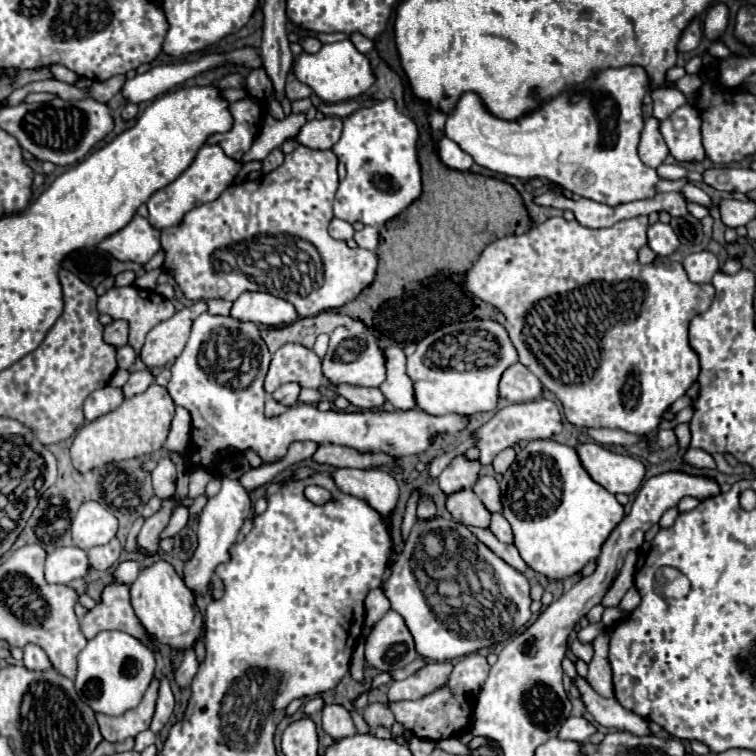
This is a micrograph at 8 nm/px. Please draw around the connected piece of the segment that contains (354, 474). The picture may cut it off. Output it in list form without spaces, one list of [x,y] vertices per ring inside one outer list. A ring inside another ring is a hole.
[[[336,468],[330,476],[340,492],[356,496],[374,508],[390,532],[390,516],[398,502],[398,484],[390,472],[380,468]]]

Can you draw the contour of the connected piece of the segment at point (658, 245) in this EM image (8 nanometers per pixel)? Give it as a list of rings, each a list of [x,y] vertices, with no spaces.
[[[656,222],[648,228],[648,246],[658,256],[668,256],[680,246],[680,240],[678,240],[678,236],[676,236],[676,232],[672,230],[670,224]]]

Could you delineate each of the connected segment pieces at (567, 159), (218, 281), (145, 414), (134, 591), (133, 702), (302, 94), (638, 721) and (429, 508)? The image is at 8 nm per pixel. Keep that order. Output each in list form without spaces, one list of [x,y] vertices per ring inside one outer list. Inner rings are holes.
[[[624,66],[624,68],[606,68],[606,70],[600,70],[596,74],[592,74],[588,80],[584,80],[584,84],[576,84],[572,86],[570,90],[562,92],[560,96],[552,98],[550,102],[540,102],[536,110],[532,112],[526,112],[524,116],[520,116],[518,120],[502,120],[502,118],[496,118],[488,112],[488,108],[484,106],[484,102],[480,100],[480,96],[476,92],[464,92],[460,96],[460,100],[456,102],[456,108],[448,114],[448,120],[446,120],[446,136],[450,140],[454,140],[462,150],[466,150],[476,164],[492,170],[492,172],[500,172],[500,174],[506,174],[506,176],[516,176],[516,178],[546,178],[554,184],[560,184],[562,188],[568,188],[572,190],[574,194],[578,196],[584,196],[584,198],[590,198],[594,202],[600,202],[600,204],[608,204],[608,206],[616,206],[616,204],[622,204],[622,202],[632,202],[632,200],[644,200],[644,198],[654,198],[656,192],[654,192],[654,184],[660,180],[656,170],[644,166],[638,158],[638,142],[640,142],[640,132],[644,128],[644,116],[642,116],[642,98],[644,94],[648,92],[648,86],[650,86],[650,80],[648,80],[648,74],[644,72],[644,68],[640,66]],[[574,92],[580,92],[582,98],[578,102],[572,102],[572,94]]]
[[[298,146],[294,152],[286,154],[282,166],[270,174],[240,186],[226,188],[218,200],[190,210],[184,216],[182,226],[164,228],[160,232],[164,272],[176,280],[182,294],[192,302],[210,298],[234,302],[242,292],[248,290],[268,292],[292,302],[300,318],[316,316],[324,310],[334,310],[356,300],[358,294],[374,282],[378,258],[376,252],[364,248],[350,250],[346,242],[334,240],[328,234],[332,202],[338,190],[336,168],[338,160],[332,150],[322,152]]]
[[[150,384],[142,394],[136,394],[124,400],[124,404],[120,404],[120,408],[116,408],[114,412],[100,416],[94,422],[84,424],[76,432],[74,442],[70,446],[74,468],[80,472],[88,472],[92,468],[100,468],[116,460],[142,458],[142,456],[158,452],[166,442],[170,422],[174,416],[174,408],[176,406],[170,394],[166,392],[166,388],[158,384]]]
[[[160,560],[154,562],[150,568],[144,568],[136,578],[136,582],[130,586],[130,598],[132,598],[134,612],[140,618],[144,630],[156,642],[170,646],[176,652],[186,652],[194,648],[194,644],[200,640],[204,624],[196,608],[194,594],[168,562]]]
[[[120,630],[100,632],[88,640],[86,648],[78,654],[78,676],[74,680],[74,686],[80,700],[84,700],[94,712],[118,716],[138,706],[148,684],[154,678],[154,668],[156,660],[152,650],[138,638]]]
[[[288,74],[288,80],[286,80],[286,98],[290,102],[294,102],[294,100],[300,100],[300,98],[310,98],[310,96],[312,96],[312,90],[306,84],[298,82],[292,74]]]
[[[568,656],[564,658],[562,662],[562,668],[564,672],[576,680],[576,686],[582,694],[582,702],[586,704],[586,710],[594,716],[594,720],[606,728],[616,728],[620,732],[632,732],[636,736],[648,736],[652,734],[650,728],[648,728],[648,722],[640,716],[636,716],[634,712],[626,710],[616,698],[604,698],[600,694],[596,694],[592,690],[592,686],[580,678],[576,674],[576,666],[574,666],[574,660],[570,660]]]
[[[424,495],[420,498],[417,506],[417,517],[421,520],[429,519],[436,515],[436,506],[429,495]],[[424,502],[426,505],[424,505]]]

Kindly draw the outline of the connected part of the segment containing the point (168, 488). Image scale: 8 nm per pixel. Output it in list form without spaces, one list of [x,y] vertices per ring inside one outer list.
[[[170,456],[160,458],[156,468],[152,470],[152,484],[158,498],[168,498],[174,492],[174,480],[176,480],[176,466]]]

